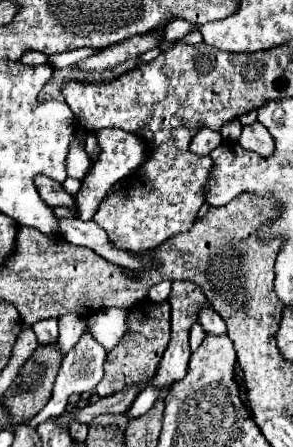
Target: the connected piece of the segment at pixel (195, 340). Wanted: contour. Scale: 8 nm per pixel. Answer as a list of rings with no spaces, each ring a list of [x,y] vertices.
[[[195,323],[195,325],[191,327],[191,333],[189,333],[189,345],[191,345],[191,351],[195,351],[195,349],[201,345],[203,335],[205,335],[203,327],[201,327],[199,323]]]

